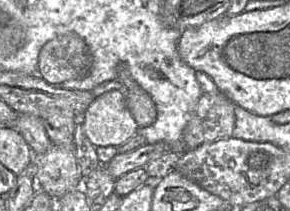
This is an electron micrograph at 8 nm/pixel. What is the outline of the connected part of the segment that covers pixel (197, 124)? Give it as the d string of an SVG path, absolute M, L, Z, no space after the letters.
M222 92L203 93L193 116L183 130L187 149L232 137L235 104Z

